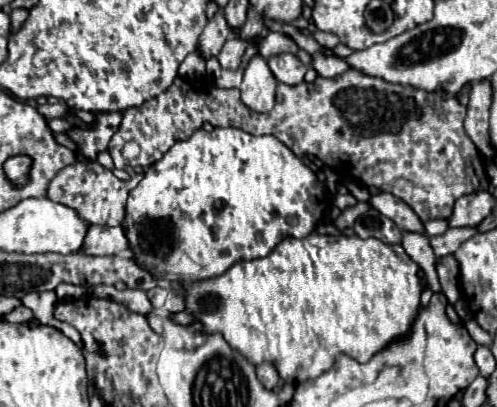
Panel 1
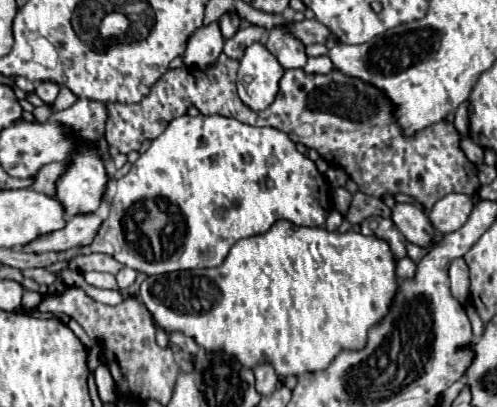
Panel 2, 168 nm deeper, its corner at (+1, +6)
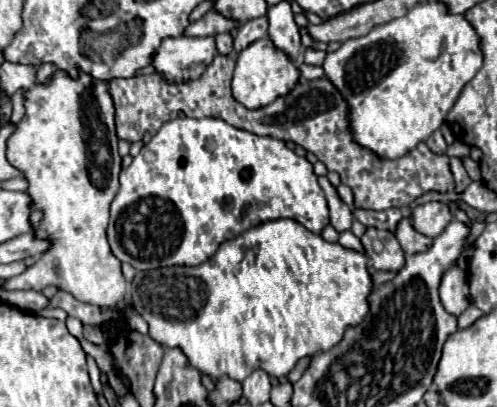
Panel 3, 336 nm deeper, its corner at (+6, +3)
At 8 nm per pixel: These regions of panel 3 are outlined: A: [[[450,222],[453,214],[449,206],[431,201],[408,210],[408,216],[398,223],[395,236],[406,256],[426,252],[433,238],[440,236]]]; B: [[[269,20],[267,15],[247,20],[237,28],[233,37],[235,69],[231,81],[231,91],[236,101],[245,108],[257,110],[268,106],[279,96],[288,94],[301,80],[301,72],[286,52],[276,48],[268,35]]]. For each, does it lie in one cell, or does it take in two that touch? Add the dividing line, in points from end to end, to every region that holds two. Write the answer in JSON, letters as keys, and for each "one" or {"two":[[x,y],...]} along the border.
{"A":{"two":[[408,216],[411,225],[419,233],[432,238]]},"B":{"two":[[268,36],[255,39],[235,54]]}}

